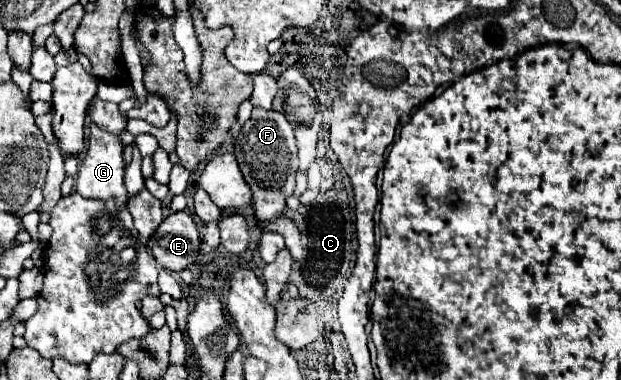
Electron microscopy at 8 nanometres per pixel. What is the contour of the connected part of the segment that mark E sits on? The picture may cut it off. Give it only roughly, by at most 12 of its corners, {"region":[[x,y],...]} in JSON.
{"region":[[188,212],[170,214],[148,248],[172,272],[200,264]]}

